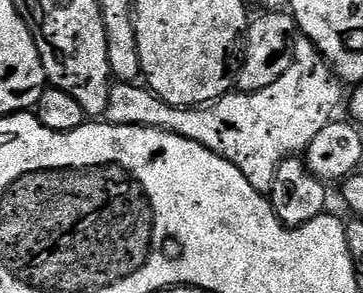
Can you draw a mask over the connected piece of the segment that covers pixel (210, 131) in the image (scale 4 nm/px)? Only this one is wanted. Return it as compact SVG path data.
M300 37L295 48L295 59L292 66L279 80L267 88L252 94L232 92L216 102L201 107L171 106L161 100L143 84L117 84L112 87L107 105L106 121L118 126L148 126L173 132L177 136L185 136L205 148L209 148L217 156L229 160L257 188L257 192L270 195L277 168L285 159L306 151L307 145L325 128L325 124L333 121L335 109L339 101L345 98L345 86L340 82L330 64L319 55L319 50L308 38Z

